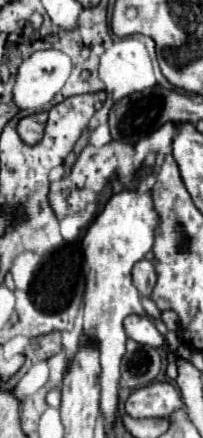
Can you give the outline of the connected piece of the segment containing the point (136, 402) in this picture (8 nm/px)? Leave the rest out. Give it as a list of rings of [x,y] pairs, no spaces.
[[[152,383],[132,391],[126,401],[126,413],[134,417],[168,417],[182,407],[180,391],[172,383]]]

